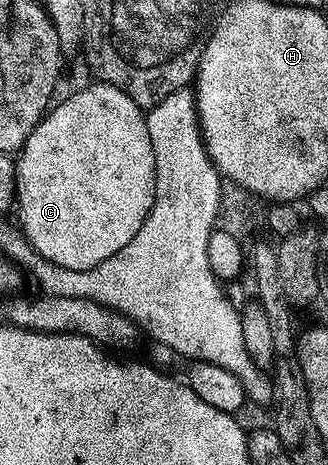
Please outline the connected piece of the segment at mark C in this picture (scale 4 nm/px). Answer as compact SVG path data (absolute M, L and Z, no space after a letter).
M99 80L93 81L93 83L93 86L88 86L85 90L70 95L65 102L58 103L59 101L57 101L40 119L39 124L34 128L34 132L24 141L24 145L18 154L18 173L16 175L18 210L20 206L18 222L23 229L24 236L43 258L58 264L62 268L74 268L75 270L89 270L106 260L110 260L110 256L122 252L122 248L126 248L126 244L130 244L130 240L134 240L134 236L138 236L146 216L152 211L152 206L156 203L154 148L150 140L145 111L130 96L126 96L126 92L108 86L105 82Z

